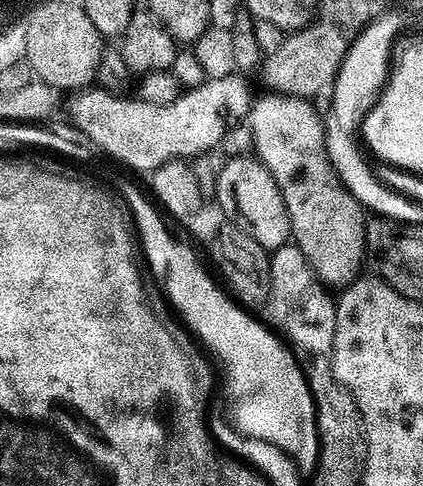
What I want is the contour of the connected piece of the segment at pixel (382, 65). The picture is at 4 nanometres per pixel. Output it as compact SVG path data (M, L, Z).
M377 19L367 24L366 28L356 35L348 45L347 54L339 66L339 74L331 85L331 121L337 124L340 132L355 138L362 127L368 111L378 102L378 97L386 85L389 76L389 54L391 55L391 43L398 30L393 19Z

